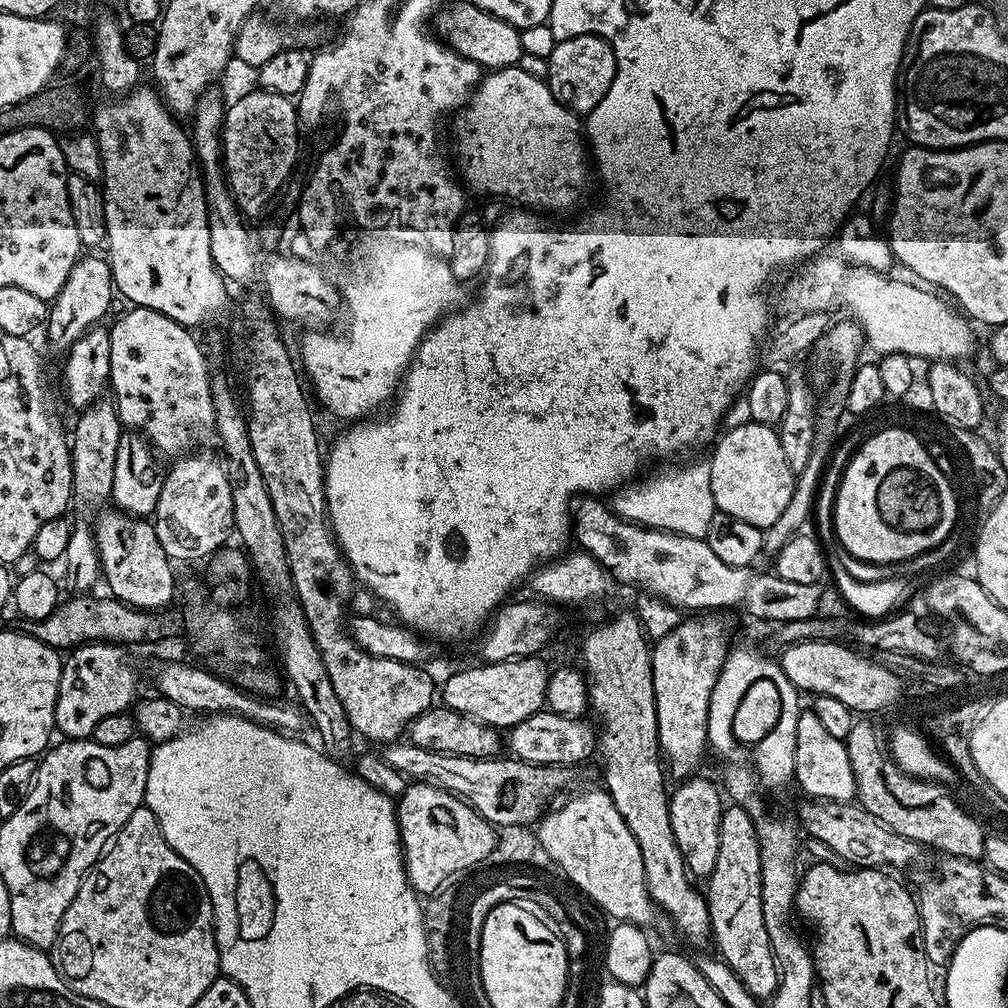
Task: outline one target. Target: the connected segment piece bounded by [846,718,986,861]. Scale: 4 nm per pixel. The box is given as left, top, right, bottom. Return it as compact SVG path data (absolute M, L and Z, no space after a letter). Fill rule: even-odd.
M857 719L846 741L850 766L854 770L856 779L858 803L866 810L870 810L870 814L874 814L878 822L894 830L894 834L902 834L902 838L910 838L914 842L923 844L929 850L945 852L948 856L961 856L967 860L979 861L984 855L986 829L967 812L968 808L949 789L933 781L916 779L904 773L892 759L889 749L883 743L880 745L880 740L876 737L876 732L868 720L871 719Z

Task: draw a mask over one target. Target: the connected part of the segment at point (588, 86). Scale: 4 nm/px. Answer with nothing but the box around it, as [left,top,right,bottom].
[546,35,617,116]

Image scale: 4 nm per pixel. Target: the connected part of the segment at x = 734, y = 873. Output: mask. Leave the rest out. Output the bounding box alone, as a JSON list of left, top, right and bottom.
[706,806,779,998]

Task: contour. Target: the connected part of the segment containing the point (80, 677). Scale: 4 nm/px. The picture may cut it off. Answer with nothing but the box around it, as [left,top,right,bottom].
[56,642,137,740]

